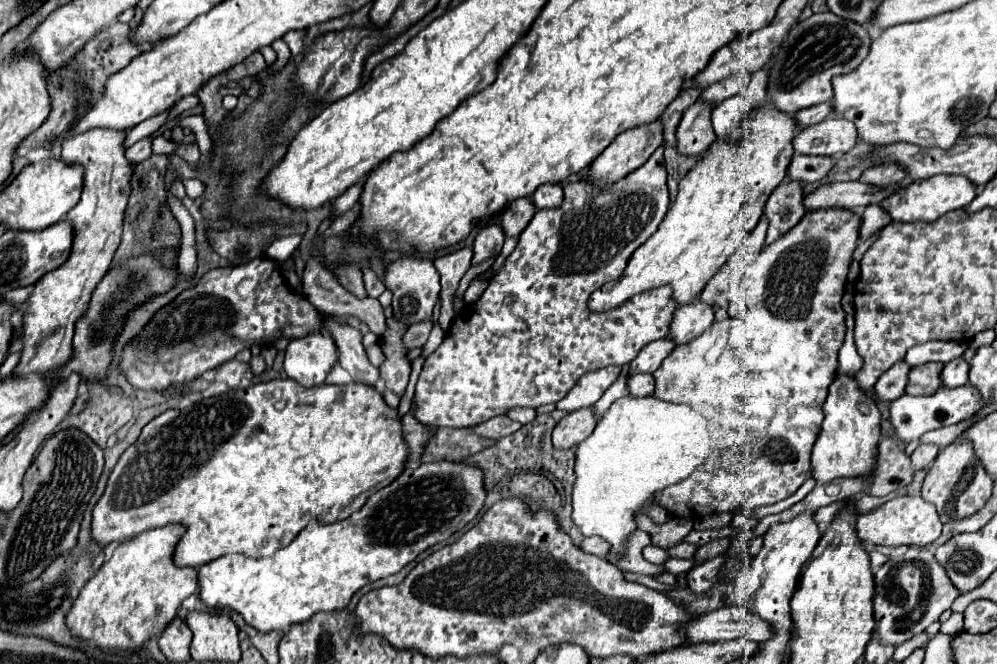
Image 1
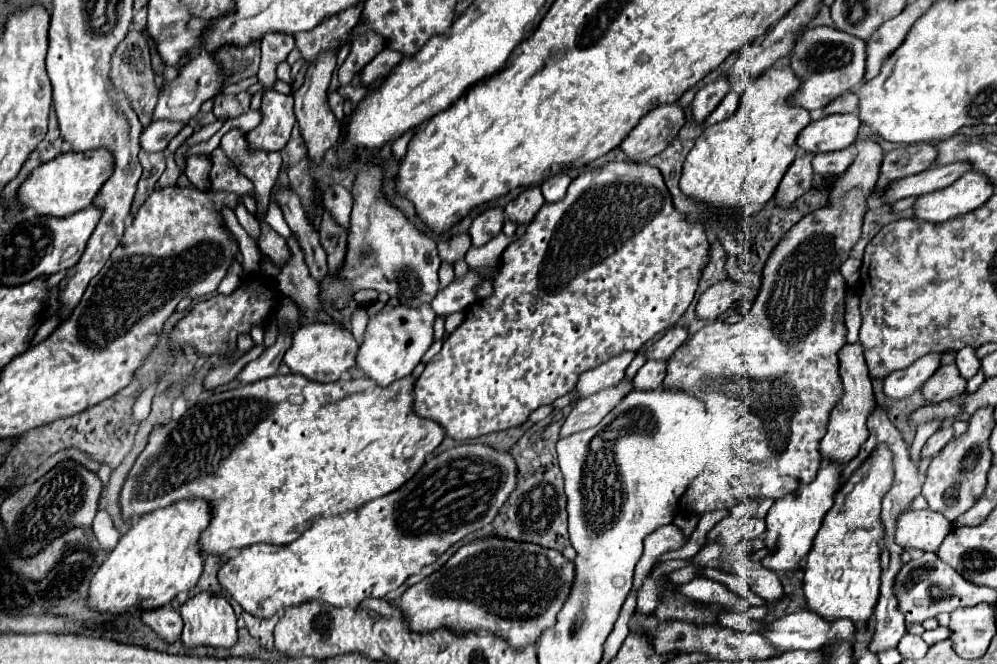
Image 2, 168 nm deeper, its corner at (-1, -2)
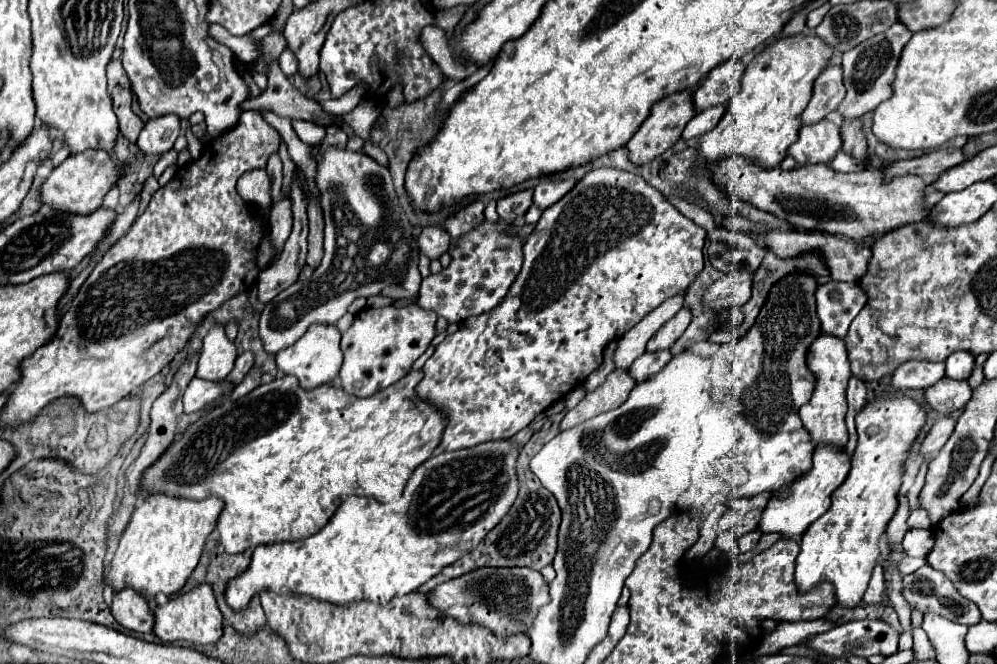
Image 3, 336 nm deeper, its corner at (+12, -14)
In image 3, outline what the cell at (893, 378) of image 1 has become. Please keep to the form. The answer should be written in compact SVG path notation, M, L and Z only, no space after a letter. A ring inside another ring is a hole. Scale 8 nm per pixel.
M905 362L891 376L895 390L925 390L945 376L943 362Z

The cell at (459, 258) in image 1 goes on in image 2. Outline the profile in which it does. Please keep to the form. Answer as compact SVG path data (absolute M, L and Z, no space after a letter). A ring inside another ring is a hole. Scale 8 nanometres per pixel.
M458 234L458 236L452 236L450 240L438 242L438 254L440 254L440 258L442 258L444 262L454 264L456 260L464 258L464 254L468 252L470 246L472 246L470 236L468 236L468 234Z

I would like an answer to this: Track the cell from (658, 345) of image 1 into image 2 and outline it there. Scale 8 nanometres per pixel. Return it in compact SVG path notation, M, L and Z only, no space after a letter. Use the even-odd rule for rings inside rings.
M672 326L672 330L666 330L660 338L650 342L646 354L650 360L666 360L686 338L688 338L688 330L684 326Z

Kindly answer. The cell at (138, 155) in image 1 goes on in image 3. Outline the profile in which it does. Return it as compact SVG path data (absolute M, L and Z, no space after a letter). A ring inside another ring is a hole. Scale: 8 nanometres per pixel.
M167 114L163 118L153 118L145 124L139 134L137 146L143 154L165 154L173 148L179 136L179 118Z

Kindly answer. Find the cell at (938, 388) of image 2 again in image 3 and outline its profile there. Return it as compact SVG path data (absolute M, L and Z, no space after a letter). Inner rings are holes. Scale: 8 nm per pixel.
M945 376L937 384L933 384L925 390L925 400L927 400L929 408L933 408L935 412L945 416L955 410L961 410L971 400L971 388L965 380L955 382Z

